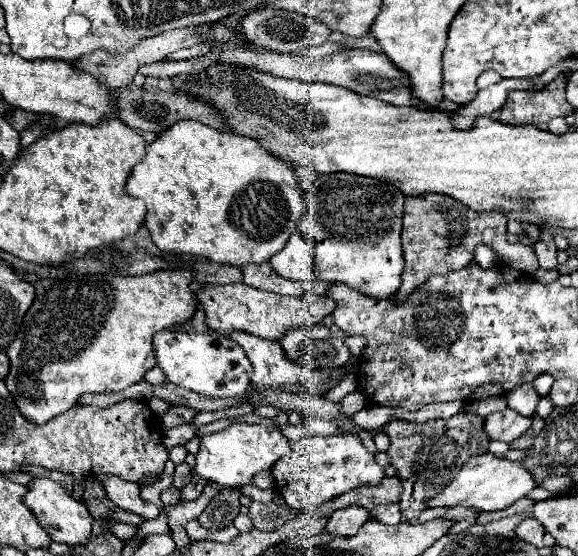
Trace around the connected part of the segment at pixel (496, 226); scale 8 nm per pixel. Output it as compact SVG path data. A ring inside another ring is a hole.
M429 193L429 195L421 195L421 197L407 197L405 199L405 213L403 213L403 231L401 231L403 253L405 253L405 271L403 271L403 285L401 285L401 291L395 295L395 301L405 303L407 297L413 293L413 289L423 285L431 275L451 273L451 271L467 267L473 261L475 247L481 243L489 245L497 253L497 257L503 265L507 265L511 269L525 271L525 273L533 273L539 267L533 249L523 245L523 243L509 243L505 239L505 235L507 235L507 219L505 219L505 215L501 215L497 211L475 213L475 211L469 211L469 207L465 207L463 203L457 203L457 199L449 199L449 195Z

